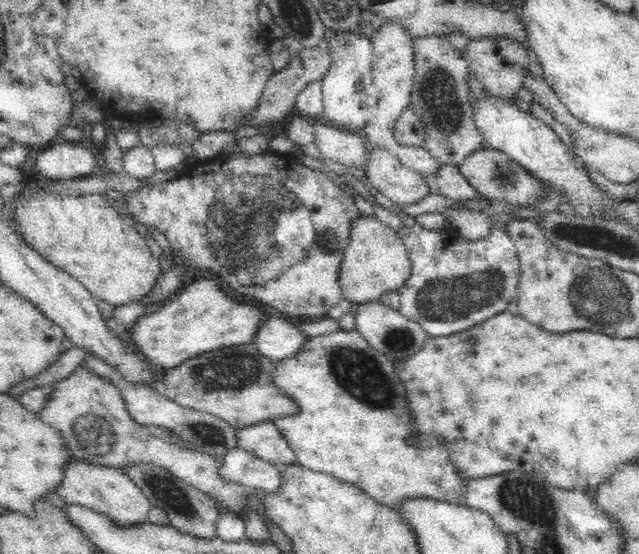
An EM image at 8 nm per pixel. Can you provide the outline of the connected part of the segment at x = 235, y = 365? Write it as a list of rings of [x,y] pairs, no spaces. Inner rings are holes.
[[[252,344],[222,347],[164,371],[159,391],[186,409],[213,415],[240,430],[301,413],[301,404],[275,384],[277,366],[278,362],[268,359]]]

